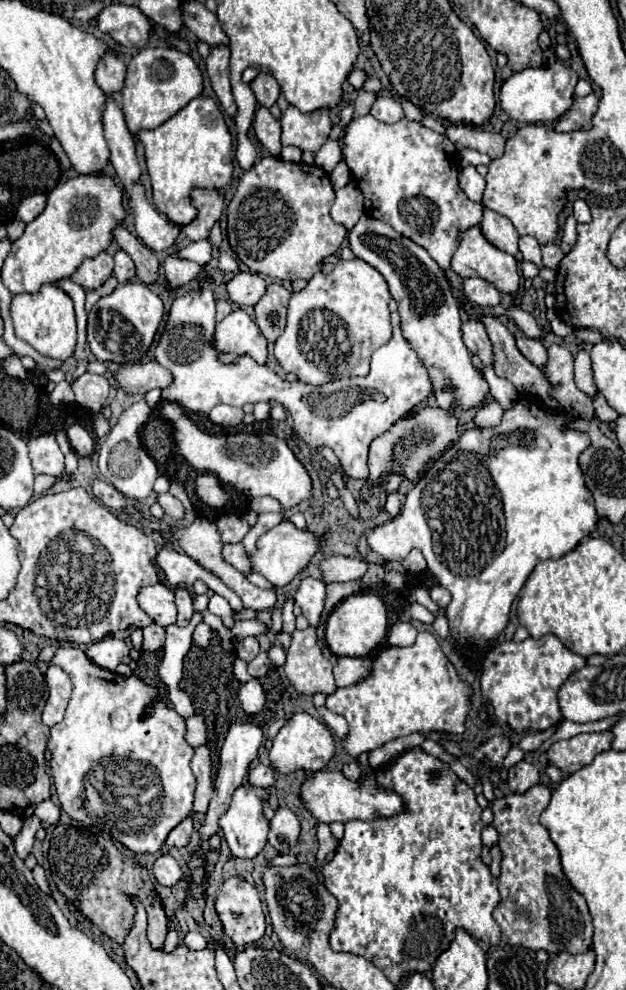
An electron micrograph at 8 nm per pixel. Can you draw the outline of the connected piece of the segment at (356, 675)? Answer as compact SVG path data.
M338 657L334 667L336 687L350 687L368 675L368 659L370 657Z

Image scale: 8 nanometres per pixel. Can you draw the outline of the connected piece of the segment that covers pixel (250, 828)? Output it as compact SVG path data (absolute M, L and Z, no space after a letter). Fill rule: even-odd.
M240 785L232 795L232 803L230 803L228 811L218 821L220 831L222 831L224 839L226 839L232 855L236 855L240 859L256 857L266 845L268 821L266 821L266 817L262 813L264 811L264 799L268 799L268 789L254 787L254 785Z

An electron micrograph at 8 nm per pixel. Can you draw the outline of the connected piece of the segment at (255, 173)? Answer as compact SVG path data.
M262 157L252 165L250 171L242 175L238 181L236 193L228 203L228 243L238 259L254 273L262 273L266 277L278 281L294 281L294 279L310 279L316 271L322 269L324 257L330 253L338 253L340 243L346 239L346 227L338 225L330 217L330 205L334 203L334 189L330 185L328 173L316 165L306 163L286 163L280 157Z

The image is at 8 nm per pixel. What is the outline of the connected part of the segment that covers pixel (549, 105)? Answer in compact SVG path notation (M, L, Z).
M556 61L550 67L536 67L524 69L514 73L508 81L504 81L500 89L500 107L510 115L510 119L518 121L520 125L530 123L550 123L562 117L572 109L574 87L578 83L576 71L562 61Z

